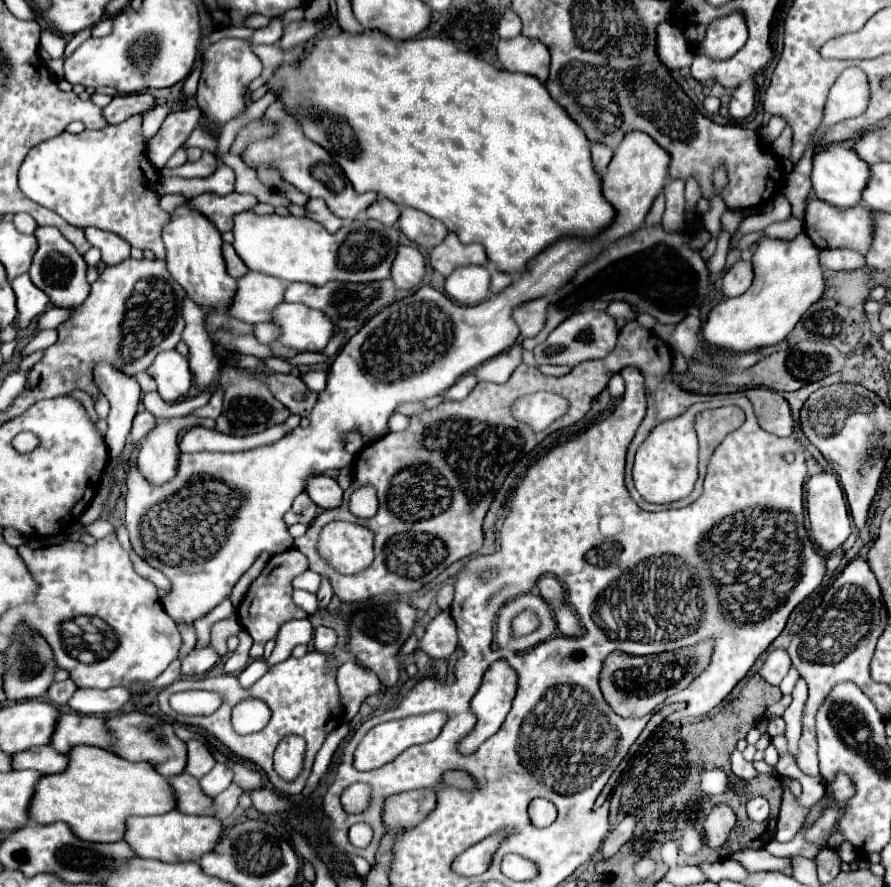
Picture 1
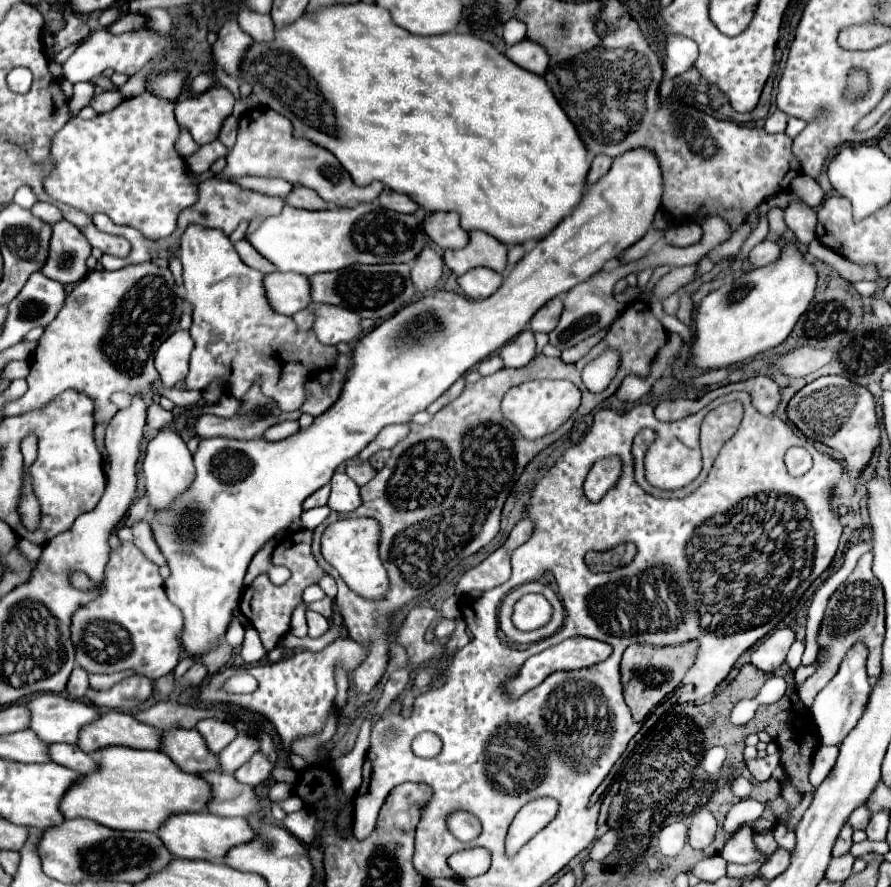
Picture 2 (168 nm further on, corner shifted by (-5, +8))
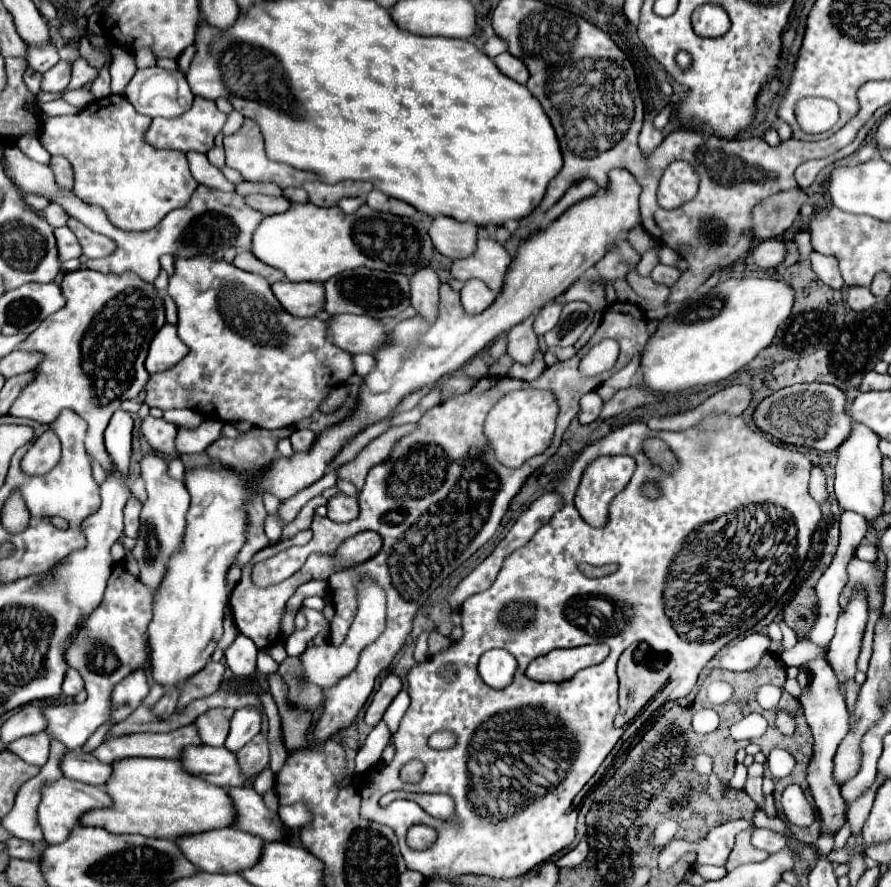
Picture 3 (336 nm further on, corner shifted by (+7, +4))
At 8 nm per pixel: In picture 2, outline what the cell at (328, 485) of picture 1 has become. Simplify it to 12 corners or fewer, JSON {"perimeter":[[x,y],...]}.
{"perimeter":[[336,472],[330,480],[328,506],[352,512],[360,506],[354,480]]}

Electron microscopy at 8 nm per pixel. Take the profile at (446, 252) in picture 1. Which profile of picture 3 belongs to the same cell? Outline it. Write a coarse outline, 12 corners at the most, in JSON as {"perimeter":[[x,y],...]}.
{"perimeter":[[480,238],[472,258],[454,260],[456,280],[482,280],[502,292],[510,254]]}

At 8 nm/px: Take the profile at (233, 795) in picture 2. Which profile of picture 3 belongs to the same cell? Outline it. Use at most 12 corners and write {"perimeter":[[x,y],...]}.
{"perimeter":[[228,788],[236,826],[266,842],[286,838],[278,812],[254,788]]}

